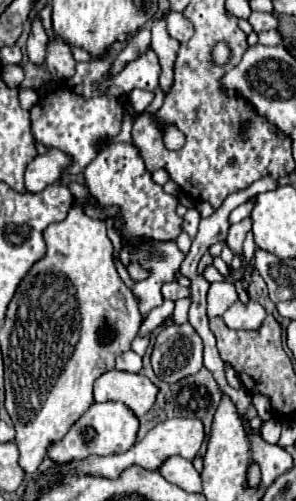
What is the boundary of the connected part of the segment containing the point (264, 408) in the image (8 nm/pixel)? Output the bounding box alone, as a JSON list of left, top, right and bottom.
[252,396,269,420]

